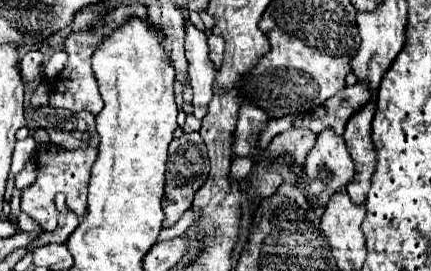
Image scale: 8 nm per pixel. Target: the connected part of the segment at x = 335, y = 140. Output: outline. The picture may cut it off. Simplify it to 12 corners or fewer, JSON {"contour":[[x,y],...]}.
{"contour":[[321,131],[307,155],[305,171],[313,179],[331,171],[333,179],[319,203],[343,189],[353,177],[345,139]]}

